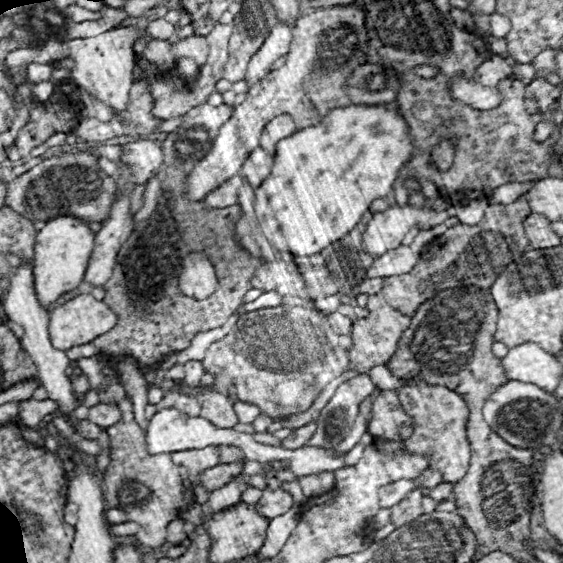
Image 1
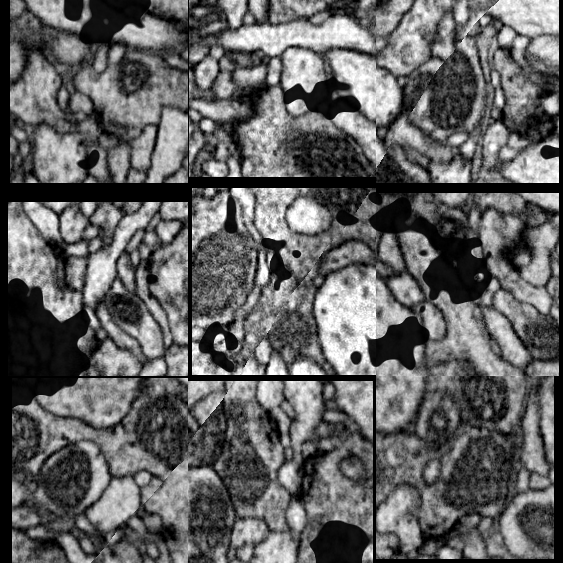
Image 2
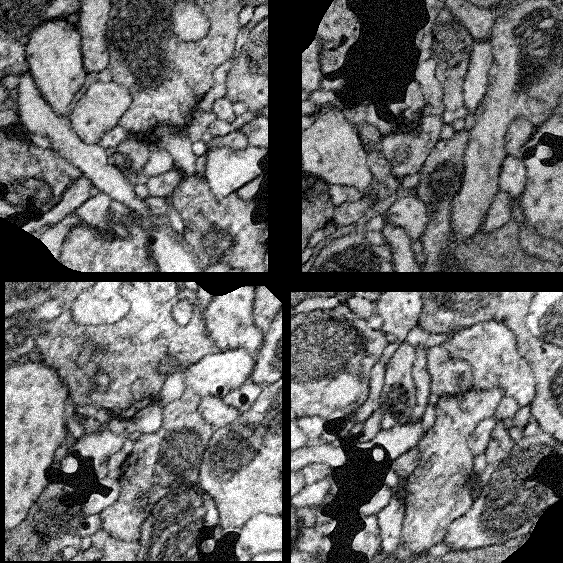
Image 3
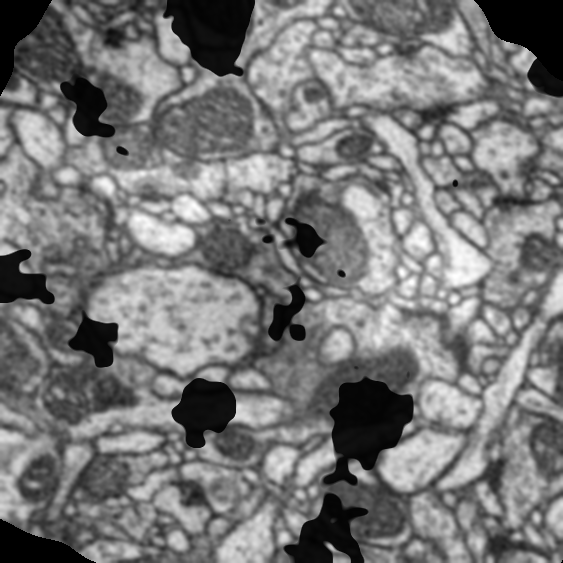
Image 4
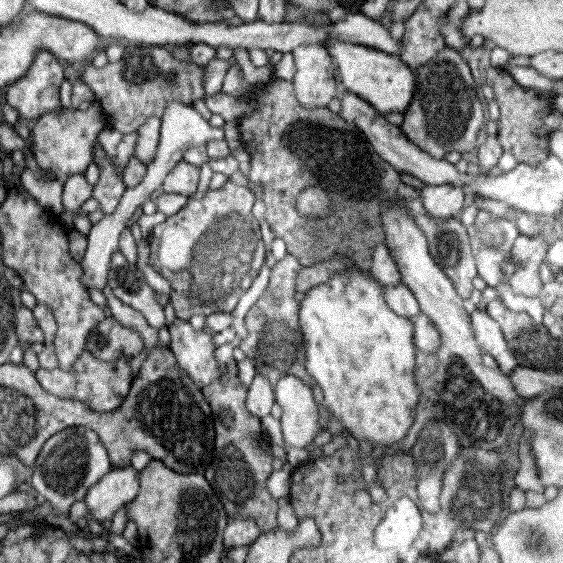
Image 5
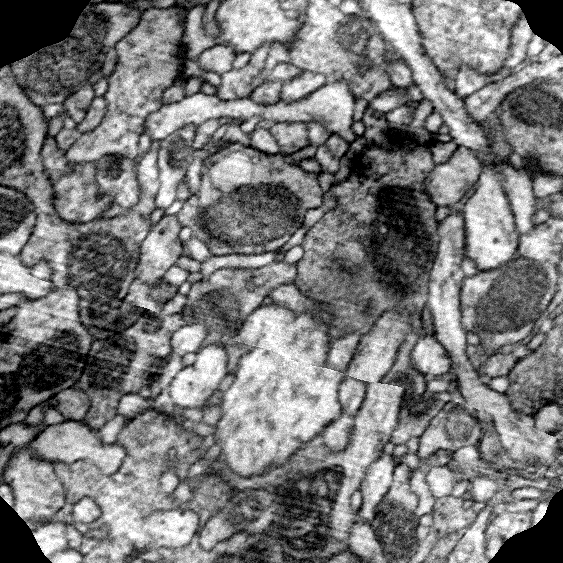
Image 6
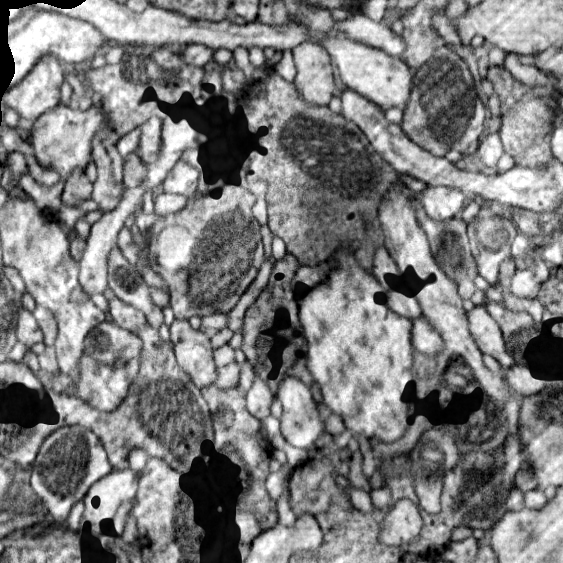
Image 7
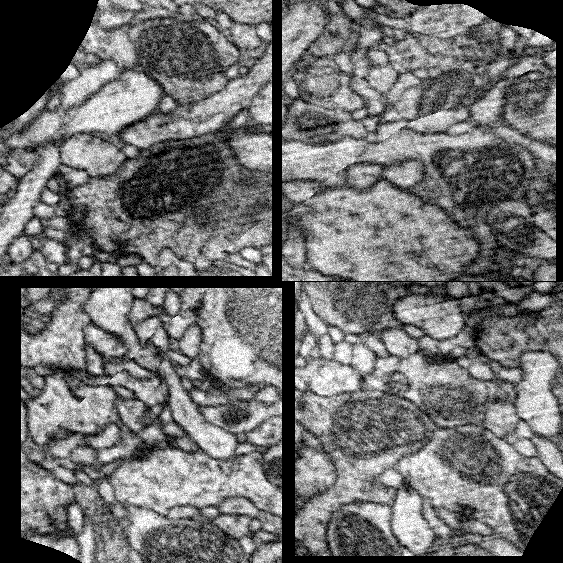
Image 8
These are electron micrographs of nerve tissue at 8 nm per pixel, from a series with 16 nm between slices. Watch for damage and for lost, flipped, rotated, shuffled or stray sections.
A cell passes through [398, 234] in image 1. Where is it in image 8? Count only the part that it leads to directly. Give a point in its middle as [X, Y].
[443, 317]

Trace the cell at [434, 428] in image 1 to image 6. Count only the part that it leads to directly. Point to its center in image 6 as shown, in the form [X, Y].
[77, 199]

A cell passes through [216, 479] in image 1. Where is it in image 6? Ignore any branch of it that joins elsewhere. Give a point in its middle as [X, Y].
[285, 73]

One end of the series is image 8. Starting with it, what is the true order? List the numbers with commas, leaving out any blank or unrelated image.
8, 7, 6, 5, 4, 3, 2, 1

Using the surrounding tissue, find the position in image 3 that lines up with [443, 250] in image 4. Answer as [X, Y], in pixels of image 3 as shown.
[247, 153]

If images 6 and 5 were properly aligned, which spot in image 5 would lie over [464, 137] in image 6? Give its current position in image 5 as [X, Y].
[288, 41]

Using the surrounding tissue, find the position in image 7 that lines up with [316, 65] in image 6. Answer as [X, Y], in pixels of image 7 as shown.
[141, 116]

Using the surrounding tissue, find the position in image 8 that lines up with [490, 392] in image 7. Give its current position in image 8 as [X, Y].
[483, 143]

